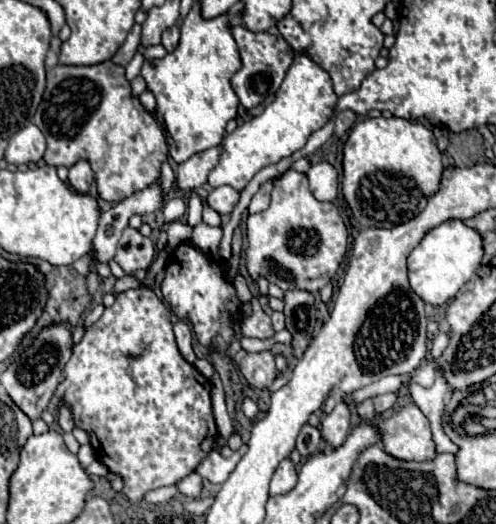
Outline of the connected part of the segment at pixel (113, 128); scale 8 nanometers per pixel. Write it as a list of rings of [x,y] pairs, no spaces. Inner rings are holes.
[[[113,61],[91,67],[55,65],[47,71],[47,87],[33,123],[47,139],[45,163],[69,169],[81,159],[89,161],[99,197],[111,203],[157,183],[161,165],[167,161],[163,129],[141,107],[139,99],[131,97],[125,69]]]

